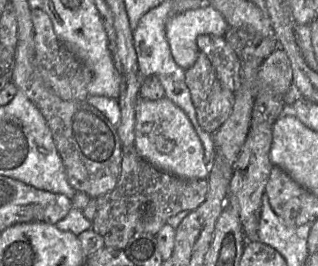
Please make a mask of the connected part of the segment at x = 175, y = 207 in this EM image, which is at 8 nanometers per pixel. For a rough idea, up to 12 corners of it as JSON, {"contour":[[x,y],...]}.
{"contour":[[122,146],[92,229],[124,250],[206,200],[209,182],[175,176]]}

